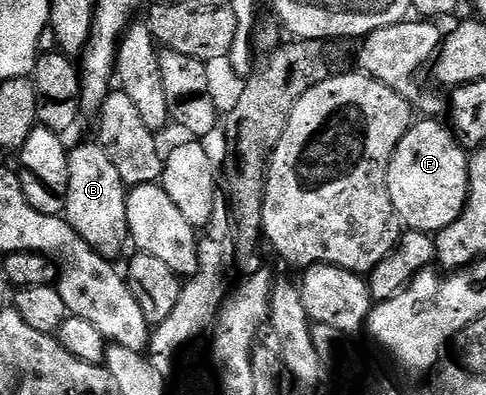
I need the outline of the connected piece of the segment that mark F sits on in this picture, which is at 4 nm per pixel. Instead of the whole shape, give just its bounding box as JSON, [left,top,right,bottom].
[388,117,470,233]

